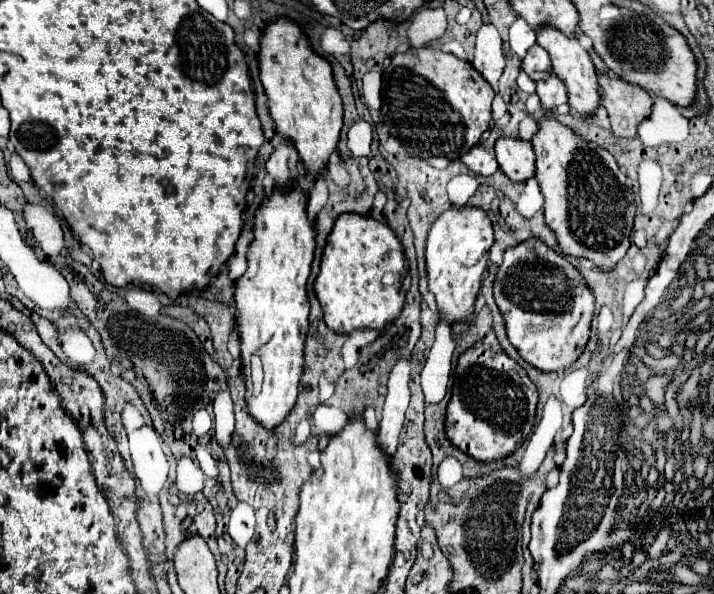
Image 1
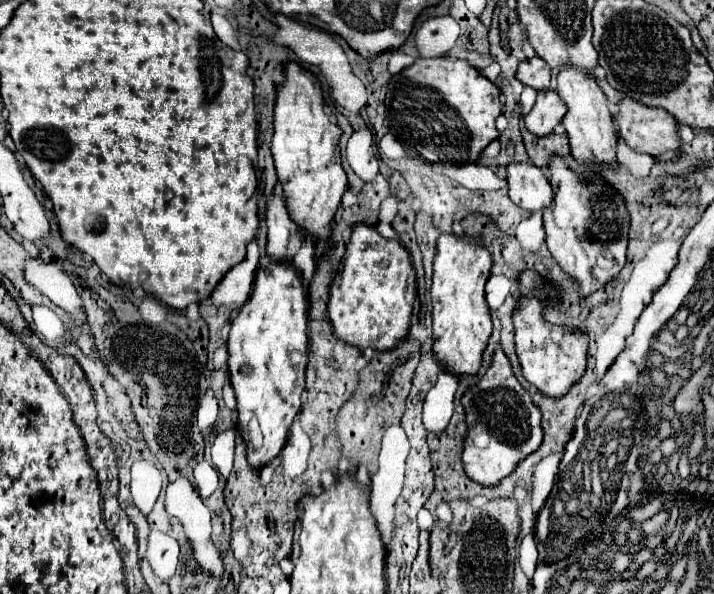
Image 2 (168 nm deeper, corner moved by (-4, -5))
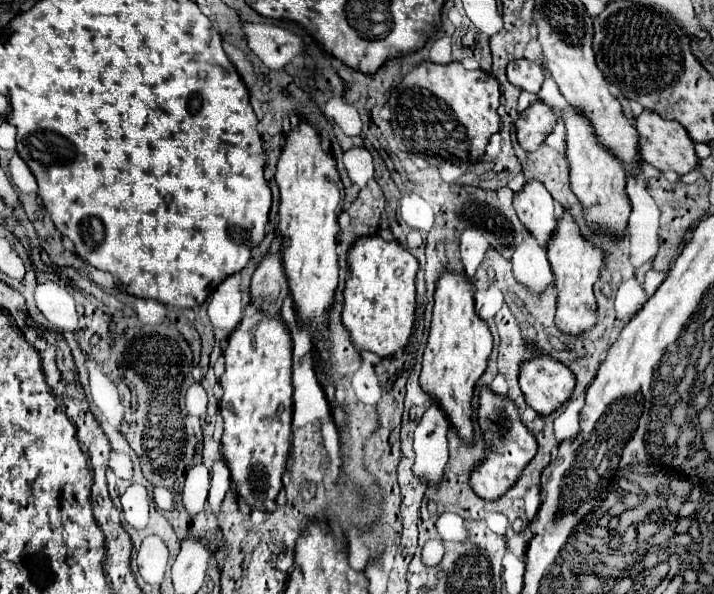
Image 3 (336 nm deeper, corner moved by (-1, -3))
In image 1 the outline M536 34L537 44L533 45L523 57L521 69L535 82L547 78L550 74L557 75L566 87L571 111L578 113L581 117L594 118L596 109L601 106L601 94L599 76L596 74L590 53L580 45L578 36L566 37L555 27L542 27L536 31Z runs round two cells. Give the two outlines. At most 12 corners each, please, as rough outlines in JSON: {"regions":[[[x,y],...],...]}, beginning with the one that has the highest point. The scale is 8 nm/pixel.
{"regions":[[[536,31],[571,111],[593,117],[599,76],[578,36]],[[535,44],[521,69],[536,82],[552,74],[549,54]]]}

